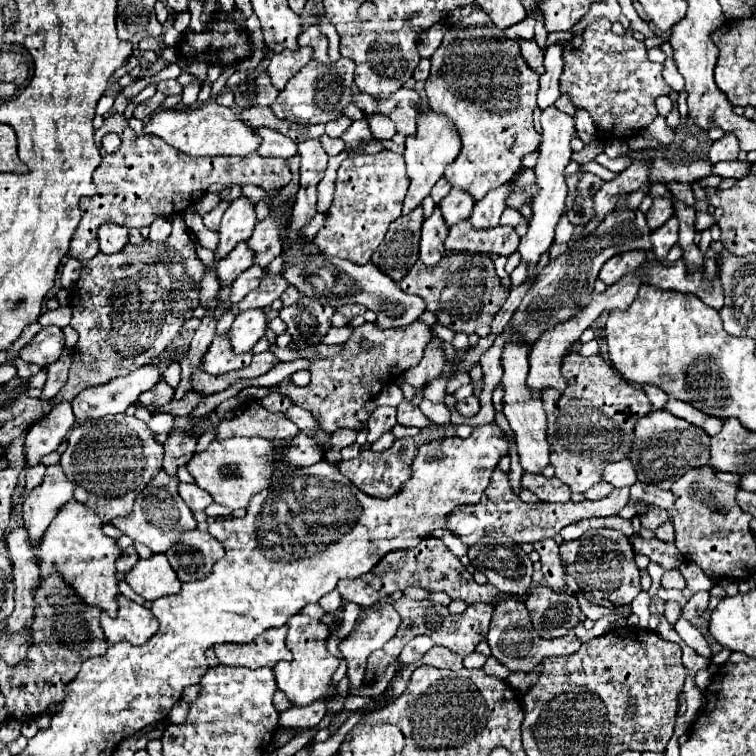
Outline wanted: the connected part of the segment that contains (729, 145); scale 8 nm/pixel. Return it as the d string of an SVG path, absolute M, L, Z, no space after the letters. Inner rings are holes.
M728 132L728 134L724 134L720 140L716 140L716 142L712 144L712 148L710 148L710 152L708 152L708 158L710 158L710 162L736 160L736 158L738 158L738 152L740 152L740 148L738 148L738 138L736 138L732 132Z

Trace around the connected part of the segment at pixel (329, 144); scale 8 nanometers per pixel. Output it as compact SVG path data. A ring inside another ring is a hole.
M322 134L320 142L322 142L322 146L324 146L328 156L336 156L336 154L342 152L342 140L340 138L328 138L326 134Z

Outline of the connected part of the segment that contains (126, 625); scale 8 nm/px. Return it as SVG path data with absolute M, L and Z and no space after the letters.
M122 594L118 596L118 616L110 618L108 614L102 614L100 624L110 644L126 640L134 646L140 646L148 638L152 638L160 626L150 608L136 604Z

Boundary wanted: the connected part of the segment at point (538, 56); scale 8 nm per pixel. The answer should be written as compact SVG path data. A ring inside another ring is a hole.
M536 38L520 40L520 52L524 54L524 60L528 62L528 66L532 66L532 70L536 70L538 74L544 74L544 64L542 64L544 52L540 50Z

